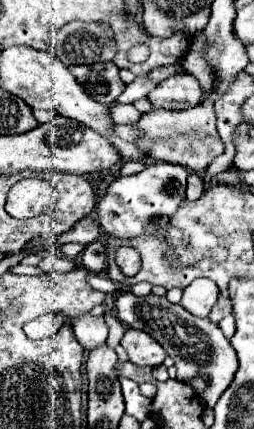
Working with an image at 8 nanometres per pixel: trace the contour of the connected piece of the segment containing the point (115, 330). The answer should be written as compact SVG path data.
M107 314L107 316L105 316L105 322L107 322L109 329L106 344L114 349L120 344L120 341L126 332L126 328L111 314Z

